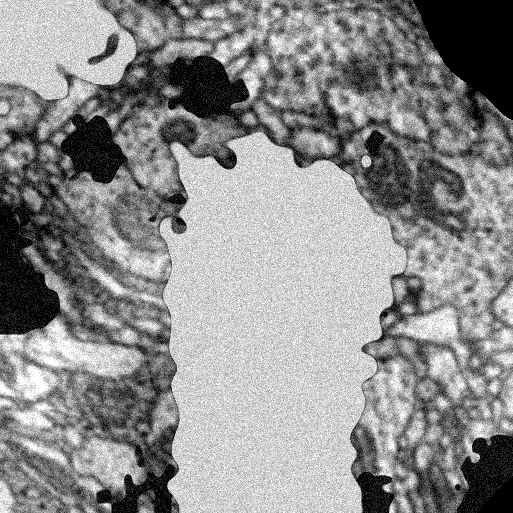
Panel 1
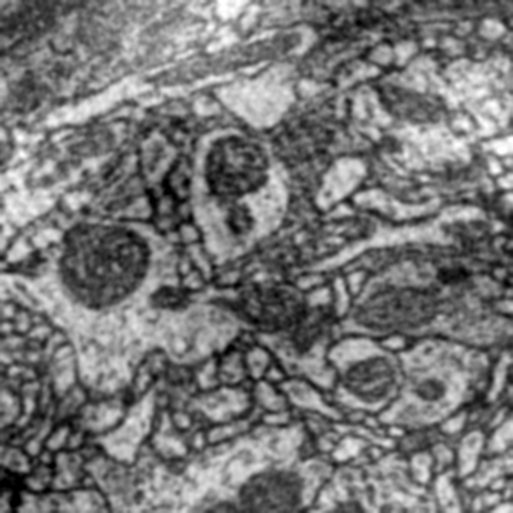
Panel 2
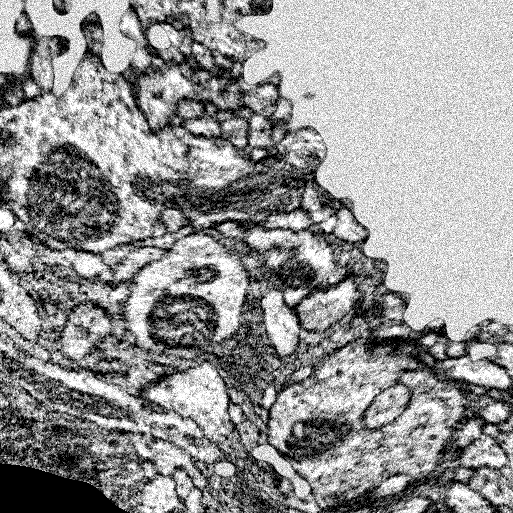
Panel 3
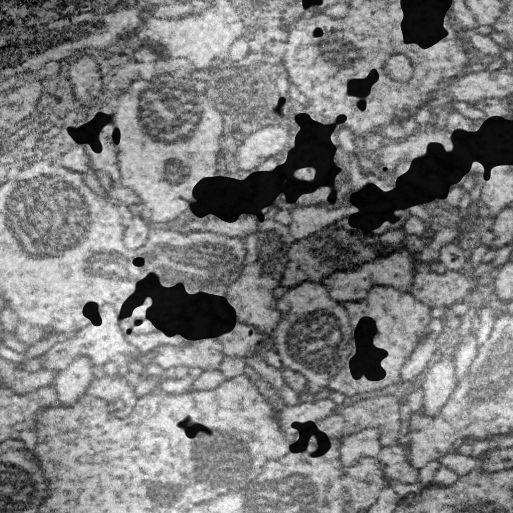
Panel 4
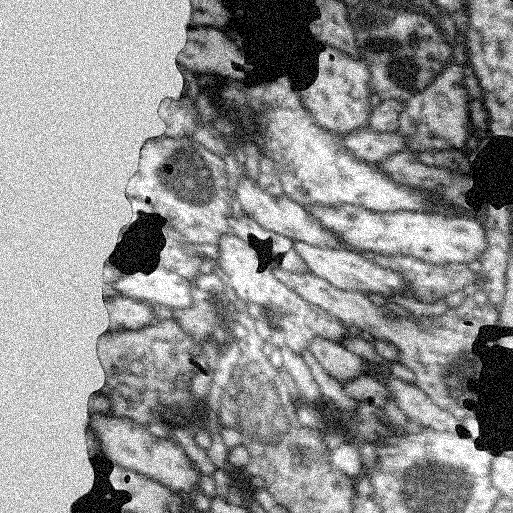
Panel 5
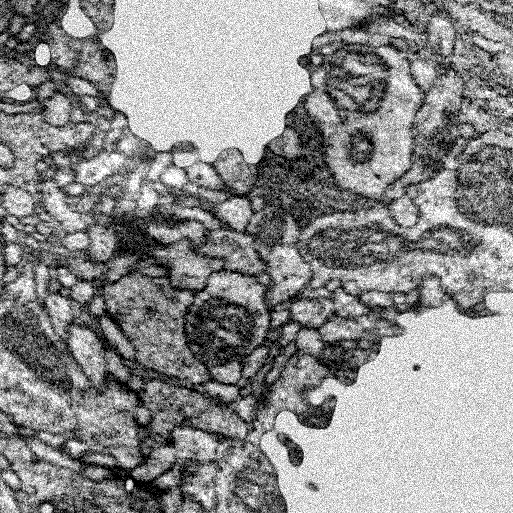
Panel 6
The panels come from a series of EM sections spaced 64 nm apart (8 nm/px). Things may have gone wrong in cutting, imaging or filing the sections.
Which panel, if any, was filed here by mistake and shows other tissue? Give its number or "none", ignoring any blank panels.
5

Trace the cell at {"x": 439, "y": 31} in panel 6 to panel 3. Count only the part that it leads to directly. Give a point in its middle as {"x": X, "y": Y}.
{"x": 84, "y": 328}

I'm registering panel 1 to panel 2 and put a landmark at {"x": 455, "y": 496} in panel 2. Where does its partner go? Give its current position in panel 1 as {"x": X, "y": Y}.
{"x": 254, "y": 26}

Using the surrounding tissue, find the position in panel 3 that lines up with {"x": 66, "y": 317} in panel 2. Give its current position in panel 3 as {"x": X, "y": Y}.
{"x": 40, "y": 119}

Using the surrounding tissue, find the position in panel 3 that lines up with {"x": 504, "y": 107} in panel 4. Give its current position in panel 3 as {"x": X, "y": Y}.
{"x": 511, "y": 358}

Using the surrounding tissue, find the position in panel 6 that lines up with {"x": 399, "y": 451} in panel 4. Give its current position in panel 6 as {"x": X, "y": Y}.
{"x": 151, "y": 446}

